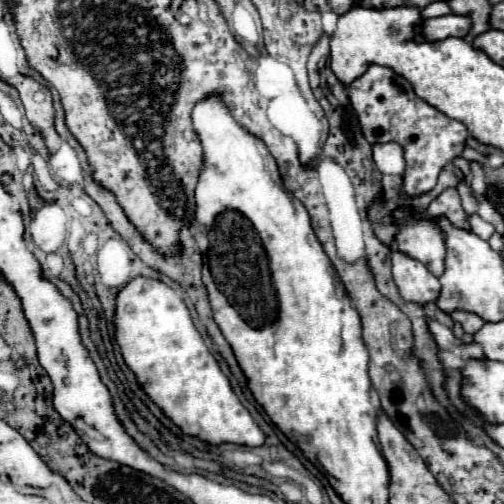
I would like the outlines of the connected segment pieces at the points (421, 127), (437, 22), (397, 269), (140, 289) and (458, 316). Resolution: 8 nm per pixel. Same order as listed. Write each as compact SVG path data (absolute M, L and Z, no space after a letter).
M371 64L371 68L349 86L349 96L361 130L371 144L397 142L403 146L407 162L403 174L403 190L409 198L429 192L437 184L439 172L451 160L463 154L467 128L423 102L407 84L407 80L403 80L391 68Z
M447 14L439 18L429 18L427 24L423 24L423 36L427 40L443 40L447 36L459 36L465 38L473 28L473 20L469 16L461 14Z
M393 252L391 258L395 284L407 302L427 304L437 300L441 284L419 260L413 260L403 252Z
M137 276L133 278L119 294L117 294L117 310L115 310L115 340L121 346L123 358L127 366L135 372L143 390L153 398L157 406L185 432L191 436L199 436L209 444L231 442L243 446L261 446L265 442L263 430L253 420L251 412L237 400L229 378L219 368L217 360L205 346L201 334L197 332L189 308L183 298L163 284L161 280Z
M455 310L455 312L451 312L451 318L457 320L457 322L461 322L461 324L463 324L463 330L469 332L469 334L479 332L481 326L485 324L483 318L479 318L479 316L473 314L473 312L465 312L465 310Z

